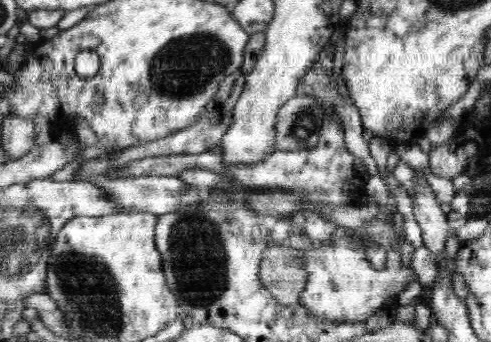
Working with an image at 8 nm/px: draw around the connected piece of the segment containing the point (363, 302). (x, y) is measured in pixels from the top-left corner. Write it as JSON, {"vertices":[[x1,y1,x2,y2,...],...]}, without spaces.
{"vertices":[[339,226,335,231,331,243,314,243,313,249,301,250,303,269,307,279,303,291,300,293,300,303,313,317,332,321,333,323,364,323,377,311,377,309,393,309,396,307,397,295,417,277,415,270,410,266,405,267,401,260,401,252,388,251,387,263,382,270,377,270,373,264,365,258,365,251,374,244,368,233]]}

